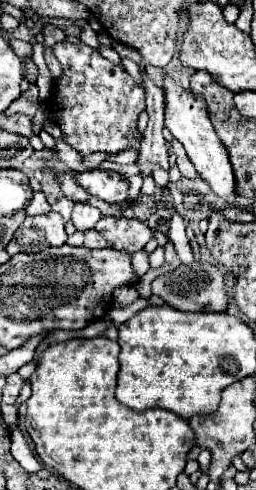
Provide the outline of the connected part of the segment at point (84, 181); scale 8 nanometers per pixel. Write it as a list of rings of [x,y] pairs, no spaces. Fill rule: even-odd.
[[[92,169],[86,173],[76,173],[76,183],[82,185],[90,195],[108,201],[108,203],[120,203],[128,197],[128,179],[122,177],[116,171],[104,171],[104,169]]]

